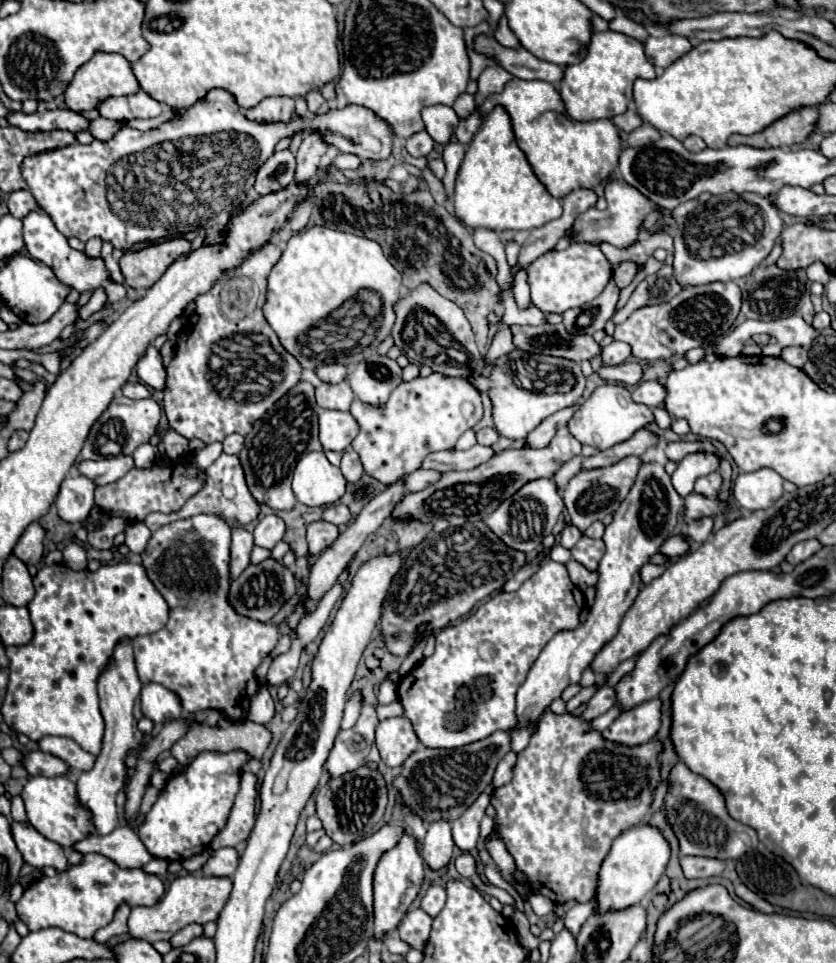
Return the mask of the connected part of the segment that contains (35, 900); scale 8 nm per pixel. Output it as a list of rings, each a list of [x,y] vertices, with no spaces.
[[[86,854],[84,864],[70,866],[68,872],[56,874],[52,878],[44,876],[28,886],[16,904],[16,912],[18,918],[30,928],[30,932],[60,928],[80,938],[92,938],[100,928],[112,922],[120,906],[152,906],[158,904],[162,896],[164,884],[158,876],[148,876],[138,868],[124,870],[112,864],[112,860],[108,860],[106,856]]]

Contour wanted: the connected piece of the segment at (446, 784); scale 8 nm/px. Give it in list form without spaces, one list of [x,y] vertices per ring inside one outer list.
[[[498,730],[486,740],[478,740],[456,750],[432,750],[420,746],[400,766],[400,774],[394,776],[390,788],[396,794],[400,794],[404,806],[410,806],[412,814],[422,818],[424,824],[432,824],[432,820],[454,822],[464,814],[466,808],[470,808],[476,802],[484,788],[492,784],[492,776],[498,762],[504,758],[504,754],[512,750],[510,736],[512,732]]]

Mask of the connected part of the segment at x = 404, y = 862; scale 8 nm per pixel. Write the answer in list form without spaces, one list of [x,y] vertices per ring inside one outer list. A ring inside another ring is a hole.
[[[404,834],[400,844],[388,850],[374,870],[374,940],[382,942],[382,936],[396,930],[396,924],[406,916],[410,904],[416,900],[424,882],[424,868],[420,850],[410,834]]]

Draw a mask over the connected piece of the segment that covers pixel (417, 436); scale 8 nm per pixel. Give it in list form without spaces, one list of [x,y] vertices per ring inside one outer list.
[[[432,372],[426,378],[418,376],[402,382],[382,406],[354,400],[350,414],[358,420],[360,434],[354,438],[352,448],[358,452],[364,472],[388,486],[392,480],[418,470],[424,456],[454,448],[458,438],[482,420],[482,412],[480,392],[468,380]]]

